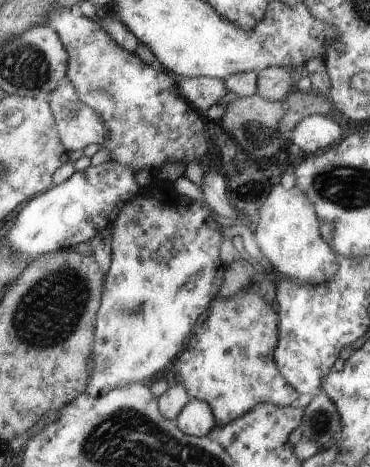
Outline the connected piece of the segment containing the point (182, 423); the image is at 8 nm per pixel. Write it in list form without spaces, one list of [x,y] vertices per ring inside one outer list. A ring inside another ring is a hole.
[[[190,399],[174,421],[181,431],[195,437],[205,437],[218,425],[211,406],[198,399]]]

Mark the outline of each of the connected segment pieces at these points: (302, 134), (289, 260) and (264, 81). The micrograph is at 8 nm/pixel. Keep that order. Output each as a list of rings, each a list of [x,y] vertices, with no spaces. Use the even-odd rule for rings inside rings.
[[[310,115],[301,120],[289,134],[290,142],[306,152],[318,153],[342,141],[342,124],[326,115]]]
[[[274,185],[259,208],[259,218],[254,236],[261,253],[267,260],[270,272],[283,277],[298,279],[313,285],[330,281],[339,270],[338,258],[332,246],[318,232],[318,212],[311,199],[296,185],[284,188]]]
[[[268,67],[258,74],[257,92],[264,99],[285,102],[290,92],[295,89],[292,76],[284,67]]]

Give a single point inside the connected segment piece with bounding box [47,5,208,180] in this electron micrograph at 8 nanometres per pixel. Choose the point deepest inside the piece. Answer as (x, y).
(150, 123)

